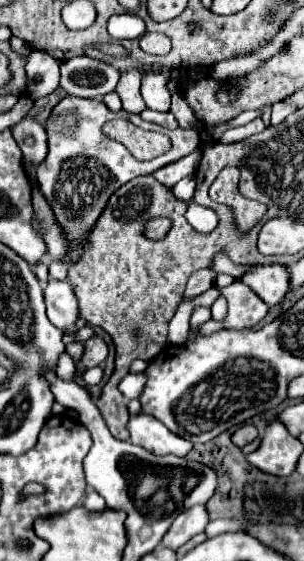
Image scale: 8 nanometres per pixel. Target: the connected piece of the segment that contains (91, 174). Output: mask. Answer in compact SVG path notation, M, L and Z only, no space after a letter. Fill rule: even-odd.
M67 95L65 99L55 105L51 111L51 117L47 121L47 135L49 135L49 155L47 159L37 167L37 183L43 193L43 197L49 201L55 221L61 227L69 249L61 261L51 261L49 263L49 275L53 279L67 279L67 269L83 255L83 249L87 249L87 237L91 235L91 229L95 227L95 221L99 215L103 215L103 209L109 201L109 197L123 187L127 181L139 177L139 175L149 175L157 171L159 167L173 163L189 153L193 153L201 141L197 131L183 131L183 129L163 129L161 125L147 123L139 115L119 111L113 113L107 109L107 105L101 99L79 99ZM115 117L129 117L129 121L137 123L139 127L147 131L159 131L171 139L171 149L155 157L151 161L137 161L125 145L107 139L101 133L101 127L105 121L115 119Z

